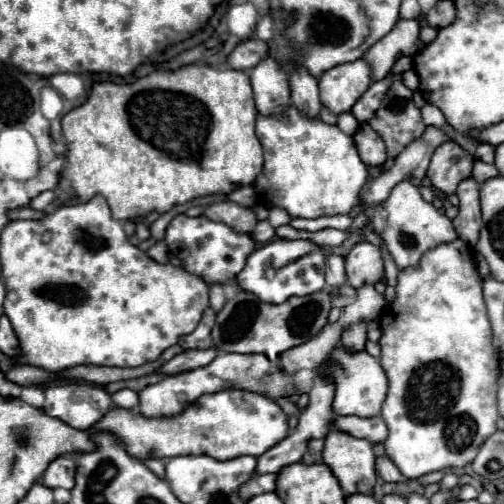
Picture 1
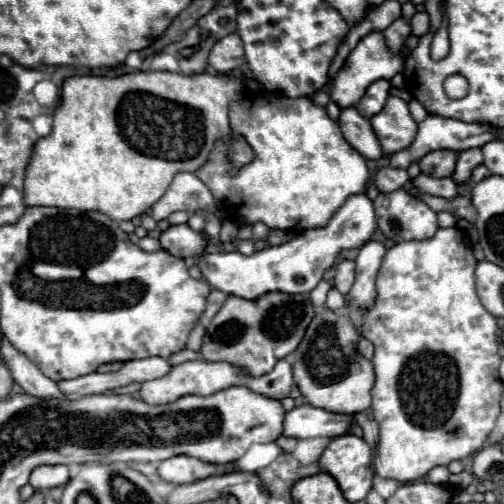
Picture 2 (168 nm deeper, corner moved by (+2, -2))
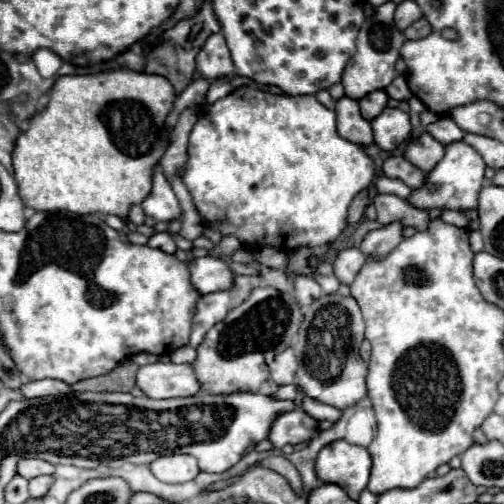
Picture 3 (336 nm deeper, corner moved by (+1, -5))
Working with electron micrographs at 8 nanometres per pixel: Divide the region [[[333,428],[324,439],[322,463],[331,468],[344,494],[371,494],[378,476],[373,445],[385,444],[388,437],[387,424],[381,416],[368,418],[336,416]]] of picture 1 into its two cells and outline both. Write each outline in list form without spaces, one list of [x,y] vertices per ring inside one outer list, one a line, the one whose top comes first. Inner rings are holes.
[[[336,416],[333,428],[349,433],[353,437],[366,439],[371,445],[385,444],[388,437],[387,424],[381,416],[368,418]]]
[[[331,429],[324,439],[322,463],[329,466],[339,481],[339,486],[346,495],[355,493],[371,494],[377,480],[376,455],[373,445],[366,439],[353,437],[340,429]]]

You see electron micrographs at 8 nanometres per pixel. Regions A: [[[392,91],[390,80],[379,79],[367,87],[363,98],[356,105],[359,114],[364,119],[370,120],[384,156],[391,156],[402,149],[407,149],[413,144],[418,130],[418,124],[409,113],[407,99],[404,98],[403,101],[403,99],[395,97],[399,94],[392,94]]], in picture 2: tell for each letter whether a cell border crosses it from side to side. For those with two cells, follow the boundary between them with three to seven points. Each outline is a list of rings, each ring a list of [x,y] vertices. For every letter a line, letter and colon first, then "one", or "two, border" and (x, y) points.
A: two, border (392, 94), (386, 99), (382, 109), (369, 119)

